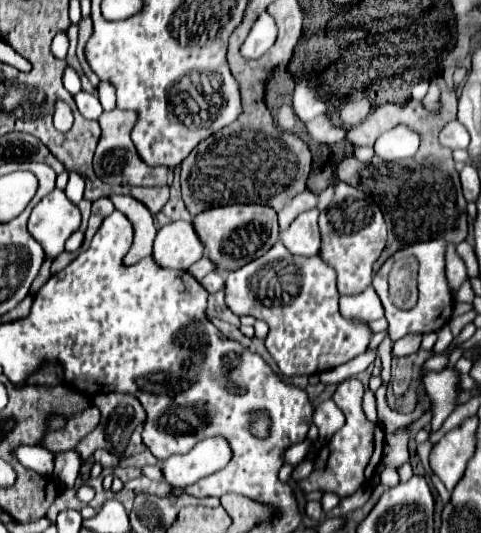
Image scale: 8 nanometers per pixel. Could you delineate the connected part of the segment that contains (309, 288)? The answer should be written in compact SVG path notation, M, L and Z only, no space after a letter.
M277 241L263 257L231 271L225 281L225 303L235 315L251 315L269 325L267 351L285 377L313 375L361 355L371 339L367 325L351 323L339 313L335 271L315 257L295 257Z

